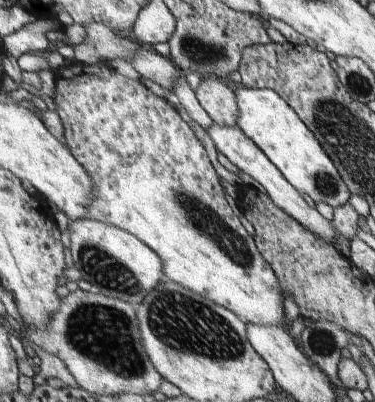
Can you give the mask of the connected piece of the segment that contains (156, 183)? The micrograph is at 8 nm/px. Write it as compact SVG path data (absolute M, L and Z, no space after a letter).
M103 61L92 65L74 62L55 73L53 99L64 126L63 141L96 184L94 202L89 206L95 221L121 227L136 235L165 258L167 279L204 295L233 311L246 324L283 327L283 289L272 265L255 246L253 237L235 218L225 200L219 176L203 156L203 146L193 130L165 100L155 96L141 82L117 74Z

